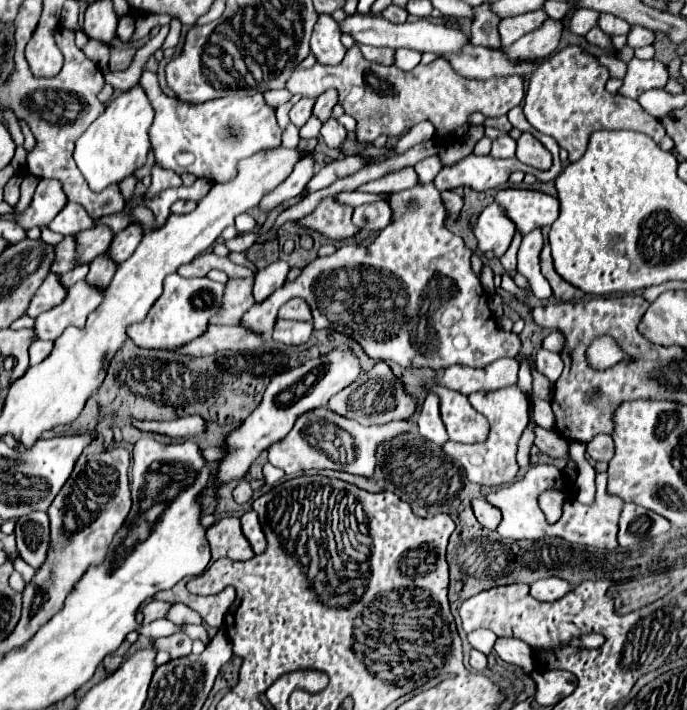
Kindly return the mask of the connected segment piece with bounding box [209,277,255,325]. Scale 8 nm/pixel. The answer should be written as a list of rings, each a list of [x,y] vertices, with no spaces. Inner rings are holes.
[[[253,277],[229,279],[225,283],[225,295],[221,301],[221,311],[209,319],[215,325],[237,325],[239,317],[255,303],[253,299]]]

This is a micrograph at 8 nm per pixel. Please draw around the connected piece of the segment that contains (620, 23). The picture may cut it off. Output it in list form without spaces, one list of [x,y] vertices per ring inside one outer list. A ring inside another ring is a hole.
[[[599,15],[597,27],[607,35],[627,35],[631,29],[631,25],[627,21],[623,21],[621,17],[615,17],[615,15]]]

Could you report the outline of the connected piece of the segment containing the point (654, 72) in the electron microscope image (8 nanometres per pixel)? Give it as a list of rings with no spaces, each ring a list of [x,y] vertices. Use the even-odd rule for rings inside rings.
[[[631,59],[627,63],[627,73],[623,77],[623,85],[619,89],[619,95],[637,99],[643,91],[649,89],[663,89],[667,83],[667,67],[655,59],[641,61]]]

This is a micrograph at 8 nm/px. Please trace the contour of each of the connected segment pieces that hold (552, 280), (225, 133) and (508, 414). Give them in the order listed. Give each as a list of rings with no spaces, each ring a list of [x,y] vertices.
[[[545,243],[543,251],[541,251],[541,271],[543,271],[545,279],[547,279],[549,285],[551,285],[555,299],[559,299],[559,301],[571,301],[571,299],[581,299],[581,297],[583,297],[581,289],[577,289],[577,287],[573,287],[571,283],[567,283],[567,281],[555,271],[549,243]]]
[[[145,71],[139,83],[145,85],[155,109],[155,121],[149,129],[155,161],[179,175],[191,173],[195,177],[205,177],[211,183],[221,183],[233,177],[241,159],[247,159],[261,149],[281,145],[281,127],[277,125],[275,109],[263,101],[261,93],[249,97],[221,97],[197,107],[187,107],[187,103],[171,99],[159,89],[155,73]]]
[[[513,385],[501,391],[495,391],[495,393],[473,393],[468,396],[468,399],[475,410],[487,417],[491,425],[489,439],[481,445],[459,445],[459,443],[449,441],[443,447],[443,451],[449,453],[453,459],[457,459],[463,465],[465,475],[471,483],[477,483],[483,487],[503,485],[511,481],[519,471],[515,455],[517,455],[519,437],[529,423],[529,397],[521,393],[517,385]]]

